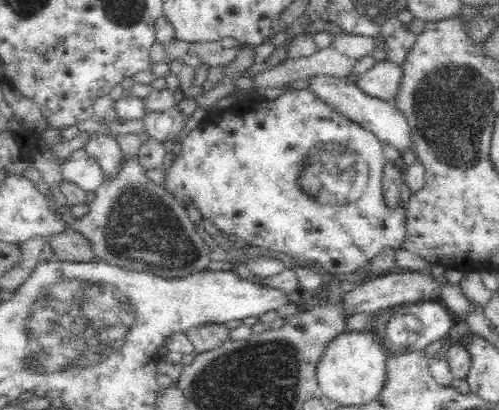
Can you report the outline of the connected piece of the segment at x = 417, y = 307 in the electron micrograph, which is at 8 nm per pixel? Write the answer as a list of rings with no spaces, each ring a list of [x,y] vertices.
[[[436,300],[400,304],[388,309],[392,314],[386,326],[384,344],[396,344],[408,351],[424,349],[448,334],[456,318]]]

